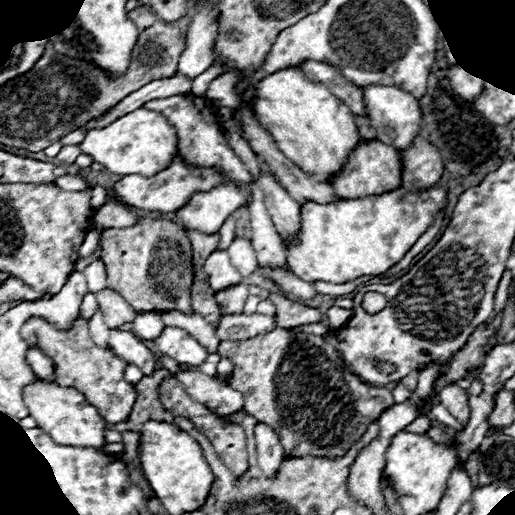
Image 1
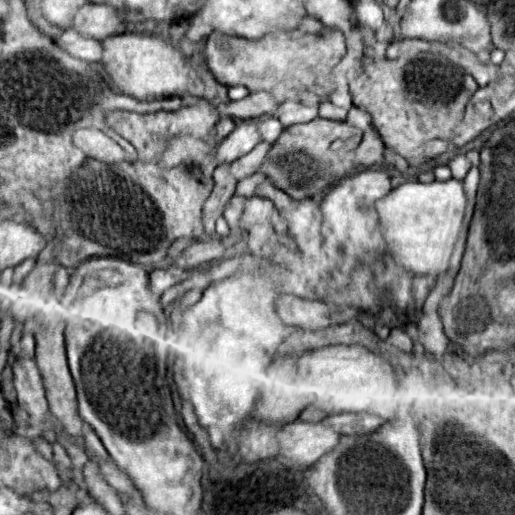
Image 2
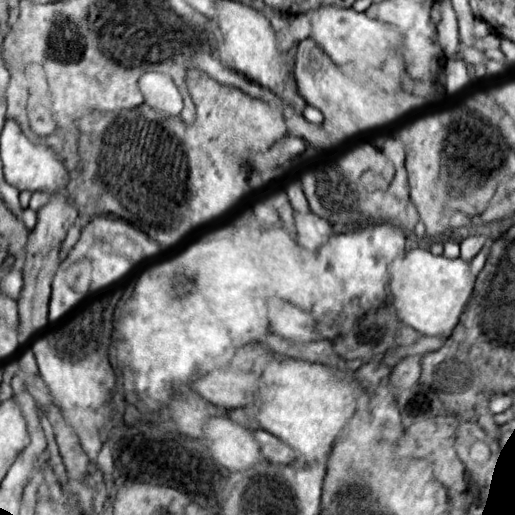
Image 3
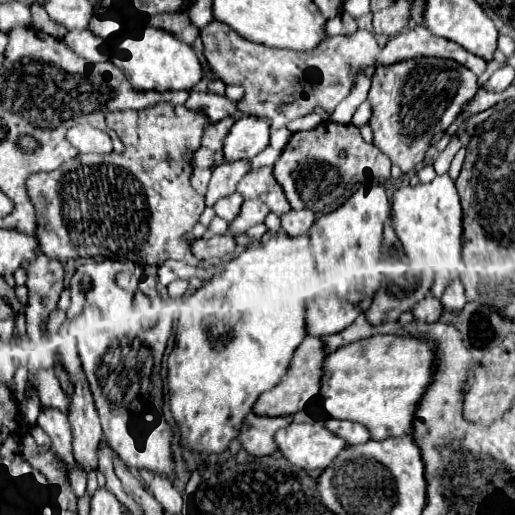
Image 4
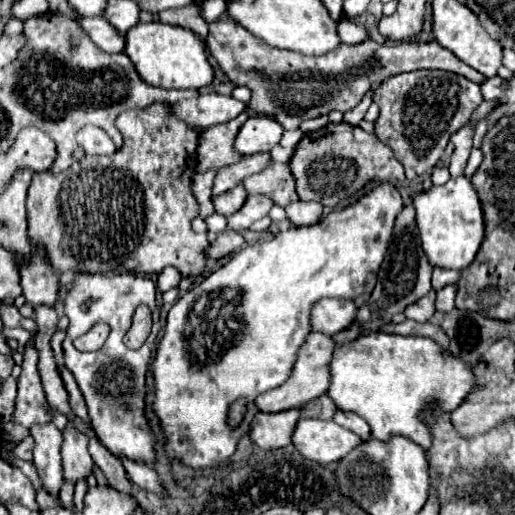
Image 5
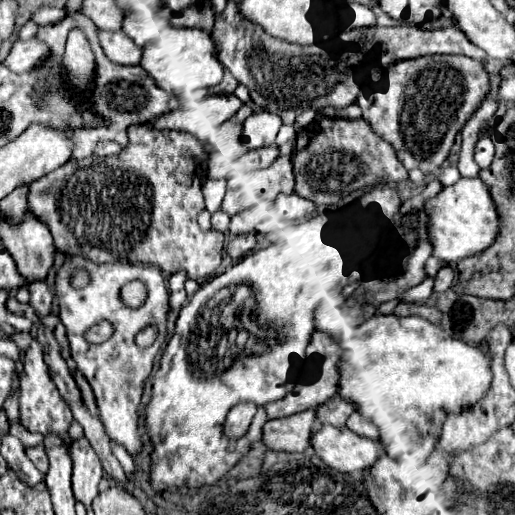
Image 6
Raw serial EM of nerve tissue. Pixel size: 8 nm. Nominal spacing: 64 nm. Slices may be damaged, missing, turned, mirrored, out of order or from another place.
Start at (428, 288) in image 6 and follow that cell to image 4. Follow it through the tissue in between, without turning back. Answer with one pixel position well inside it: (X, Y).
(430, 309)

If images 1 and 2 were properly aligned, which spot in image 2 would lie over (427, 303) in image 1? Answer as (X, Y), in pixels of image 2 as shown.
(126, 366)

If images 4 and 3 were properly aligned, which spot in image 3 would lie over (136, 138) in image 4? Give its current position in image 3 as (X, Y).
(208, 113)

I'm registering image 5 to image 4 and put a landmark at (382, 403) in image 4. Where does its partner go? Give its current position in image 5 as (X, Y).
(379, 399)

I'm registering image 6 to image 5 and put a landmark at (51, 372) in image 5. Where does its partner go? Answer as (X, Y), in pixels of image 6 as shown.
(55, 365)

